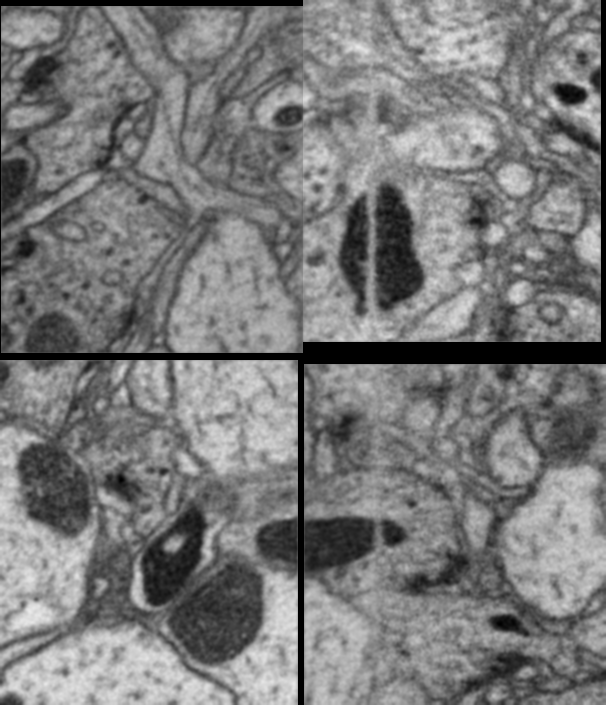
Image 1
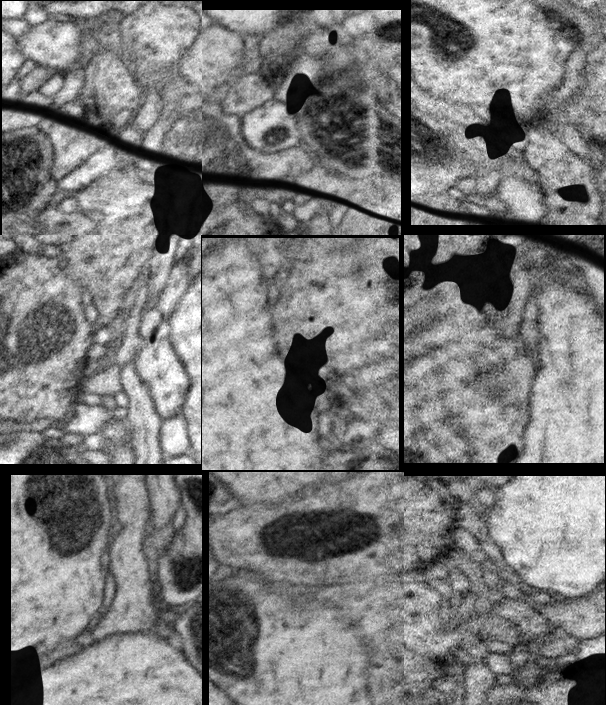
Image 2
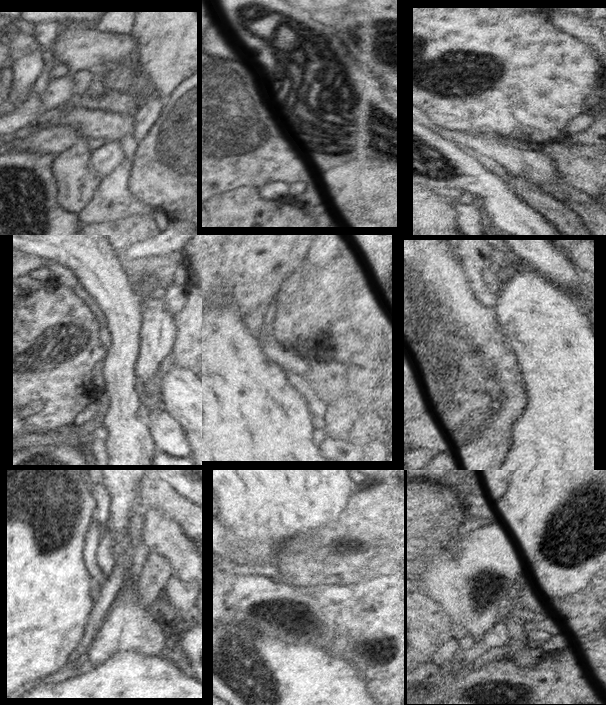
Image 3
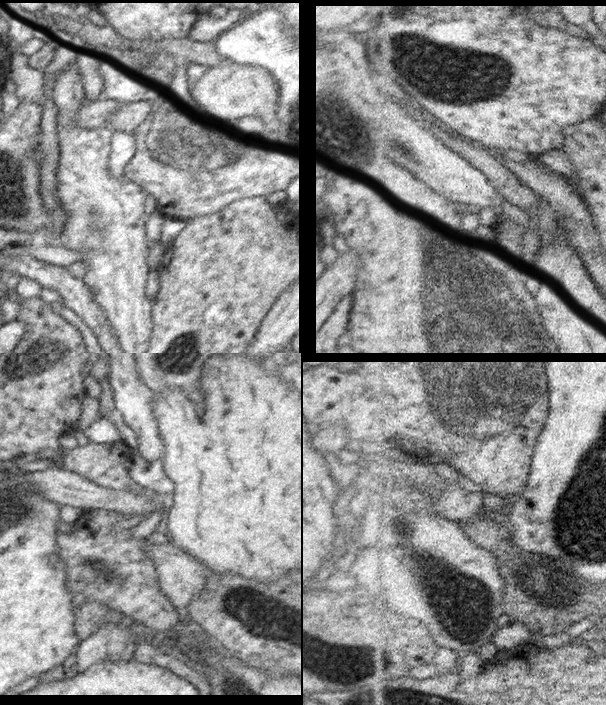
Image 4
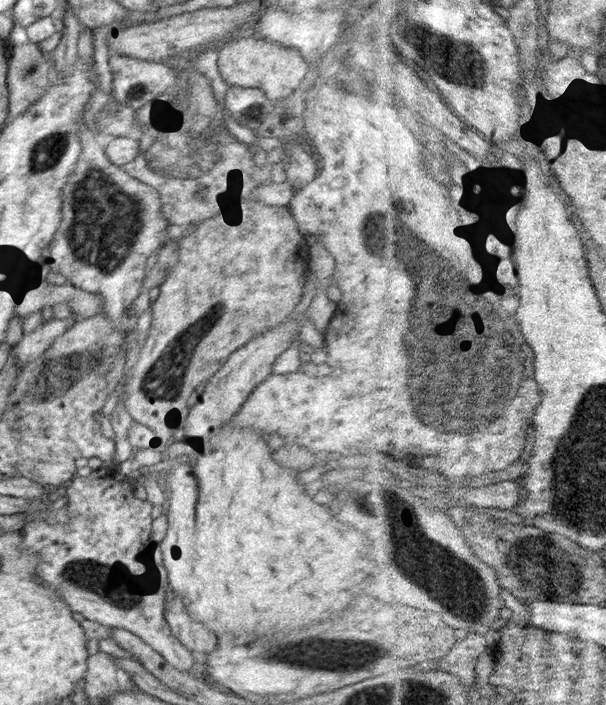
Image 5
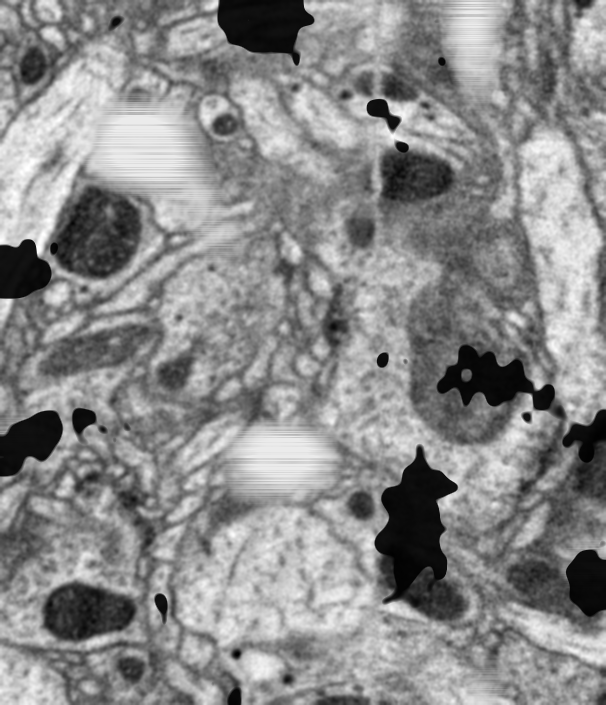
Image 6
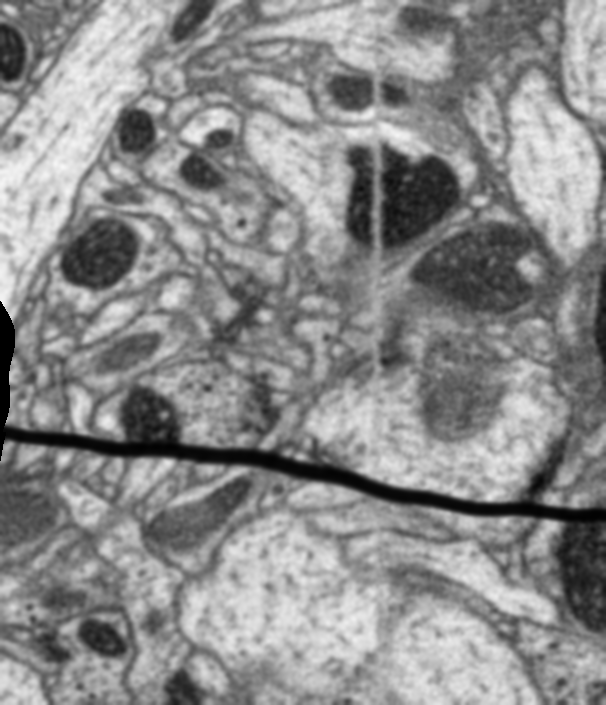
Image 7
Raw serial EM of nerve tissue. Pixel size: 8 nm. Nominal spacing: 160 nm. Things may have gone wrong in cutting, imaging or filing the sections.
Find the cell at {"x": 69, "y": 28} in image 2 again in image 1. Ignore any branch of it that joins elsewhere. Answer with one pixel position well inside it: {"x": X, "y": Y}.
{"x": 22, "y": 30}

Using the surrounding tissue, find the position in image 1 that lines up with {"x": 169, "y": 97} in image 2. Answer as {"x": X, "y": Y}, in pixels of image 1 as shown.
{"x": 171, "y": 91}

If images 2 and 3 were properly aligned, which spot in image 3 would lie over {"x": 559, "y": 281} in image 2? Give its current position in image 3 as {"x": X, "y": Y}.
{"x": 538, "y": 304}

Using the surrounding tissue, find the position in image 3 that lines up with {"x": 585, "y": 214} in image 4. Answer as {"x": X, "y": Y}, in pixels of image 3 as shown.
{"x": 586, "y": 200}

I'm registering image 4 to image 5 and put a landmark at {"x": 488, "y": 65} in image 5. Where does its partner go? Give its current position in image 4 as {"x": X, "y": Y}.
{"x": 508, "y": 80}

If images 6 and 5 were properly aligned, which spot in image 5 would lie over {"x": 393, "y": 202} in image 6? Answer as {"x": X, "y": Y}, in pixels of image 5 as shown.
{"x": 403, "y": 206}

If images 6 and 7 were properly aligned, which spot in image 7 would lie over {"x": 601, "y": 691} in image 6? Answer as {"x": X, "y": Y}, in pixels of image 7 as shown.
{"x": 604, "y": 676}

